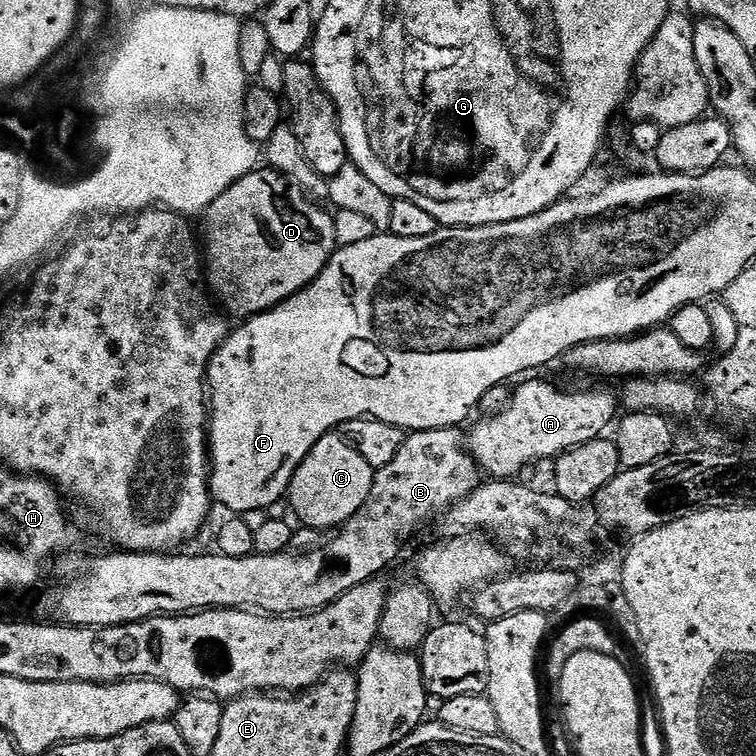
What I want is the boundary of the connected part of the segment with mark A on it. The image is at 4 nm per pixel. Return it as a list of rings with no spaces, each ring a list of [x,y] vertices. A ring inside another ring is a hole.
[[[528,378],[517,383],[503,412],[484,418],[467,437],[469,452],[481,473],[492,480],[512,480],[527,464],[551,461],[563,452],[599,440],[617,419],[618,396],[615,391],[592,388],[589,392],[563,392],[544,380]],[[616,416],[616,417],[615,417]],[[612,419],[613,424],[612,424]],[[612,424],[612,425],[611,425]]]

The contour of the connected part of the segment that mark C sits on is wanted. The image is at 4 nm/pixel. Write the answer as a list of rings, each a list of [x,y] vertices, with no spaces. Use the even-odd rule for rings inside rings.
[[[323,436],[314,446],[314,450],[306,454],[298,470],[294,470],[294,478],[286,493],[286,504],[292,507],[293,514],[300,519],[299,523],[303,527],[317,530],[339,529],[350,517],[358,514],[366,498],[370,498],[370,486],[376,477],[375,471],[370,462],[362,458],[355,443],[341,436]]]

